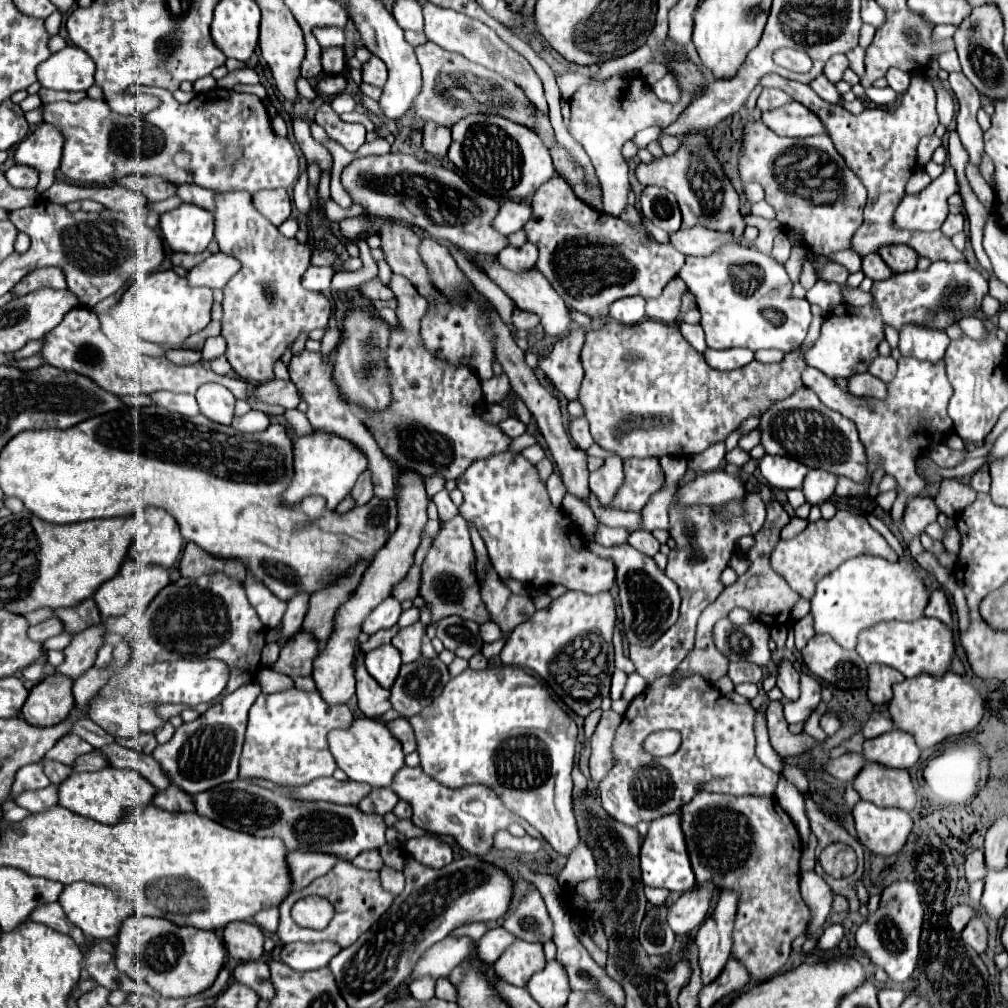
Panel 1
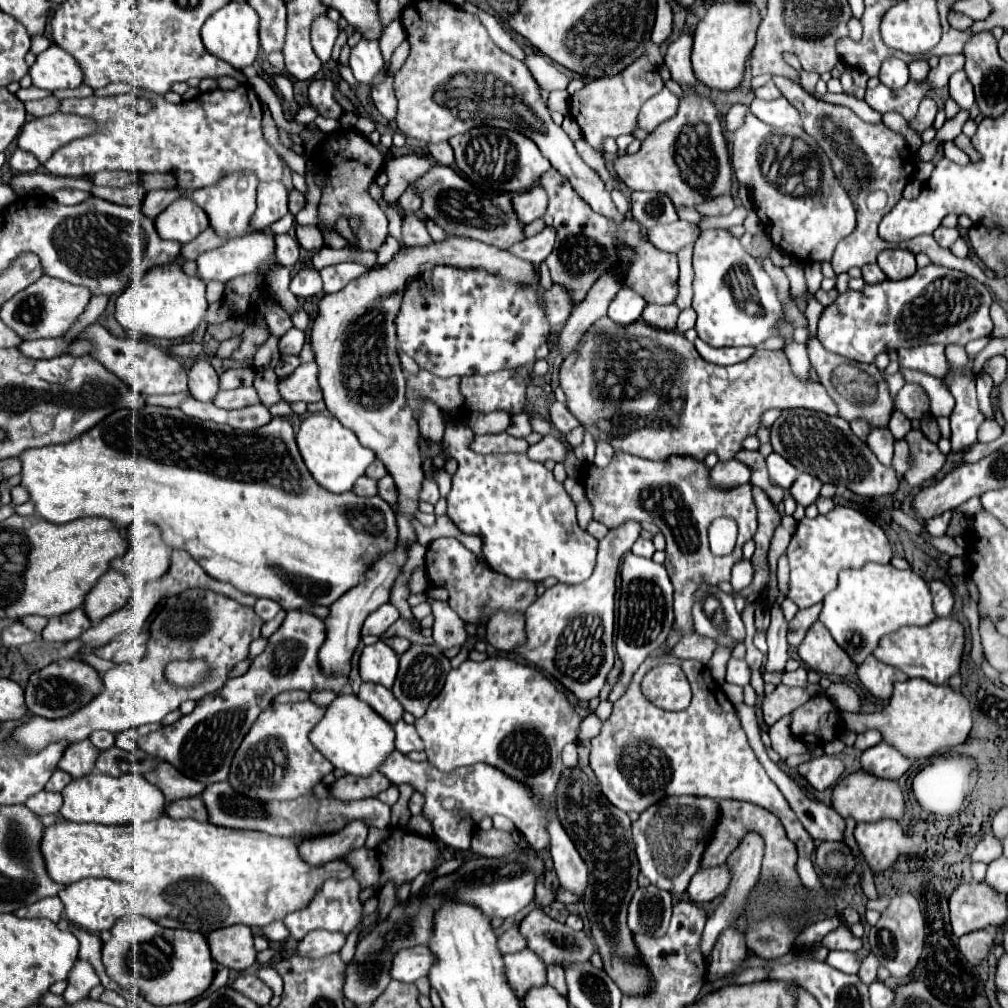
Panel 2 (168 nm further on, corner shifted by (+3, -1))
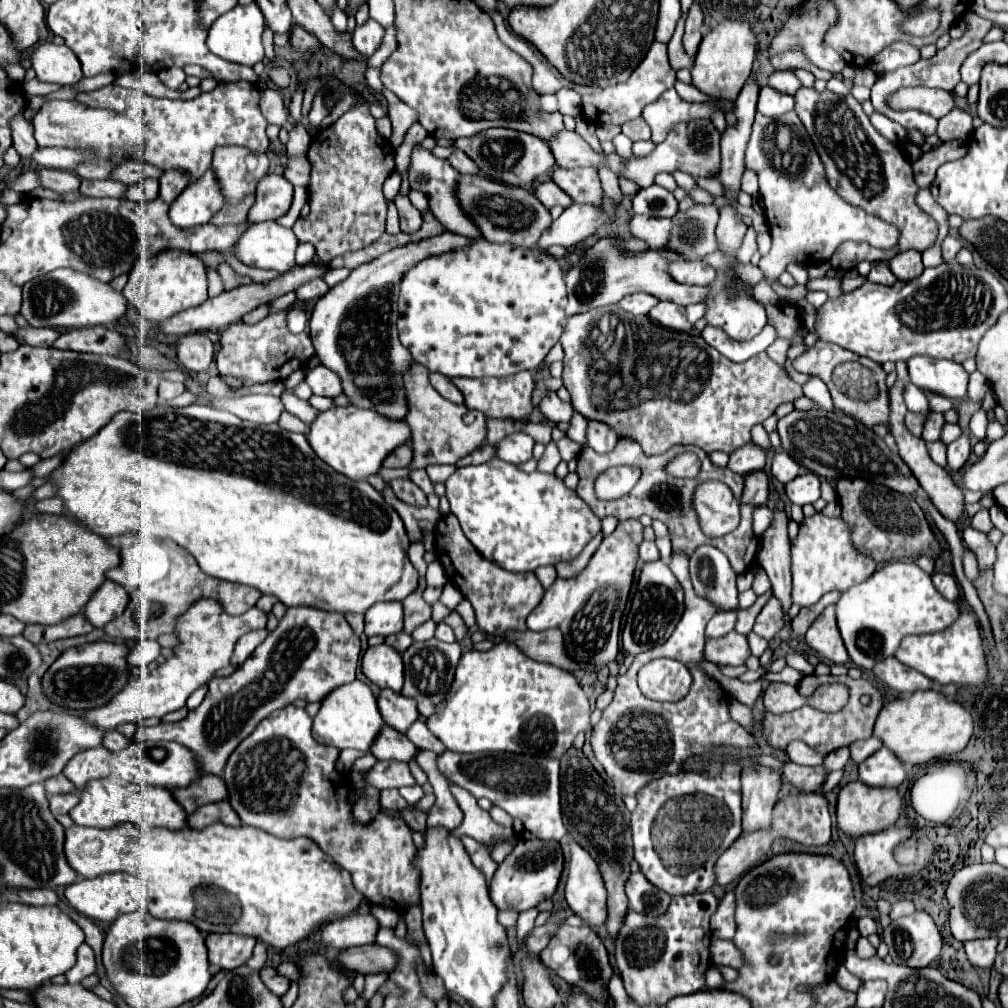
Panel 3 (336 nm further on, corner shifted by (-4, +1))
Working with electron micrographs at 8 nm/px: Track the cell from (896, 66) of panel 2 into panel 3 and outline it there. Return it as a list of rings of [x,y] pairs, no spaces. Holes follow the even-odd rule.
[[[896,41],[896,43],[884,47],[876,57],[872,57],[868,67],[874,73],[886,73],[886,71],[894,71],[904,65],[912,65],[918,59],[920,59],[920,51],[914,45]]]

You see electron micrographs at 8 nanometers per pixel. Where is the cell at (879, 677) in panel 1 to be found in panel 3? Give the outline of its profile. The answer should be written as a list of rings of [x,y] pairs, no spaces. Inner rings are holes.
[[[886,657],[872,671],[882,683],[886,683],[888,687],[892,687],[898,693],[914,693],[920,689],[934,689],[936,687],[932,679],[902,665],[896,657]]]

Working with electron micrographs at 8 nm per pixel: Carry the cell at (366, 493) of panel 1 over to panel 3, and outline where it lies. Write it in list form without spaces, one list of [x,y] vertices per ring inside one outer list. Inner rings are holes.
[[[410,443],[400,445],[398,449],[394,449],[386,459],[384,459],[384,467],[408,467],[412,463],[412,447]]]

